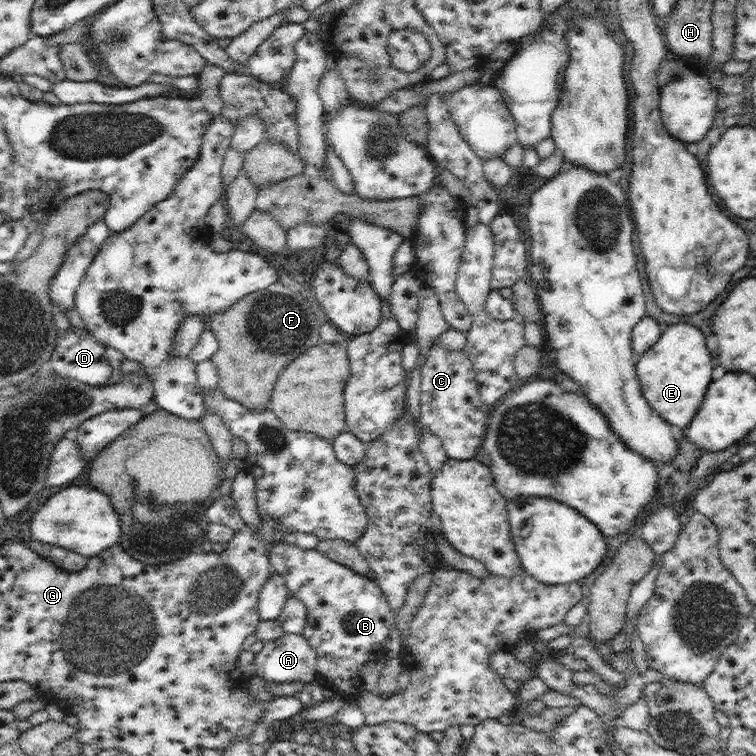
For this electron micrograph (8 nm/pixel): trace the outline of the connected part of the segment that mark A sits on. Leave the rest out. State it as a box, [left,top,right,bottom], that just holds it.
[255,633,319,682]

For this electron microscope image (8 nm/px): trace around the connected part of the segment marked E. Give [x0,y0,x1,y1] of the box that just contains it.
[636,322,714,428]

